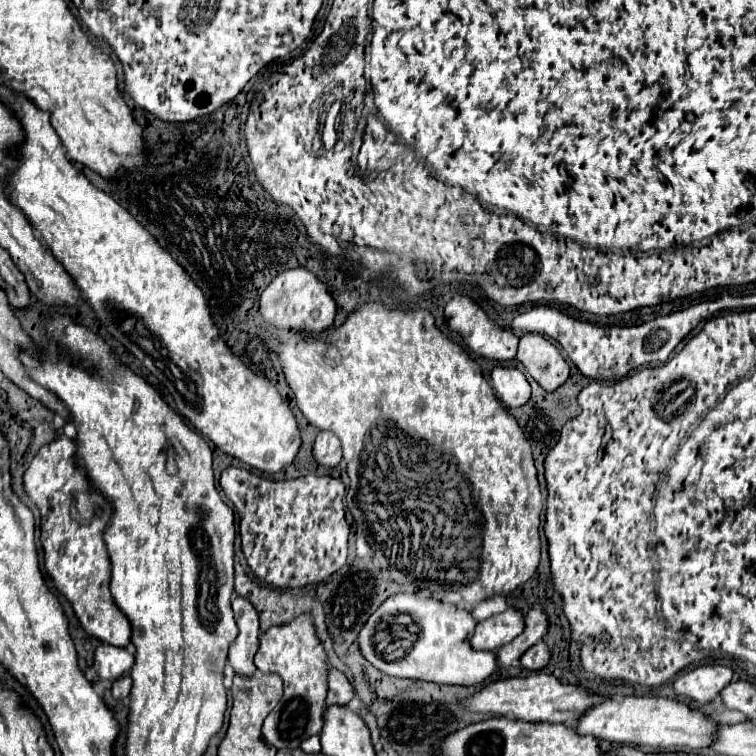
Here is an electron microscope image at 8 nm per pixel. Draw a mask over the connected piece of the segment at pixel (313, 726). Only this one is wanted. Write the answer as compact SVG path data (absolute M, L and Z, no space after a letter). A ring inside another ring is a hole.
M302 613L290 623L276 625L260 635L260 649L256 653L256 667L262 673L278 673L284 681L284 697L272 709L262 725L262 737L268 745L282 747L300 747L312 735L318 735L324 725L324 701L328 693L328 671L330 663L322 641L316 635L310 613Z

